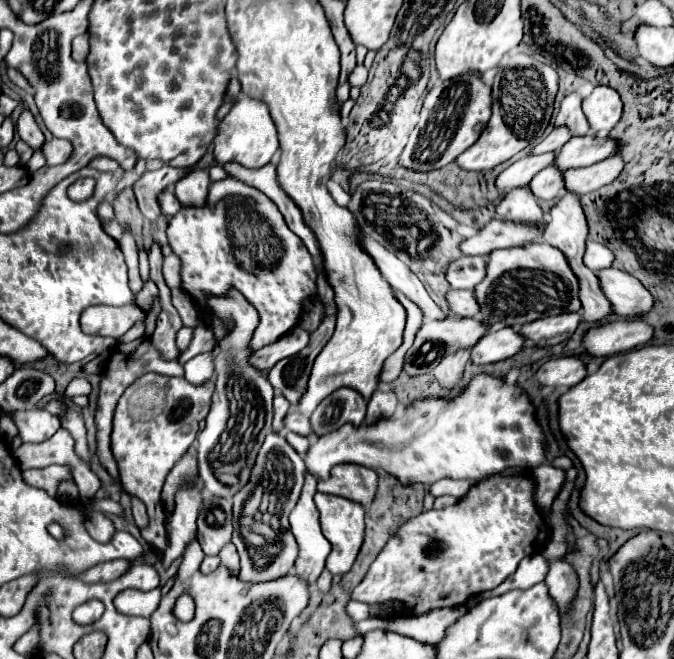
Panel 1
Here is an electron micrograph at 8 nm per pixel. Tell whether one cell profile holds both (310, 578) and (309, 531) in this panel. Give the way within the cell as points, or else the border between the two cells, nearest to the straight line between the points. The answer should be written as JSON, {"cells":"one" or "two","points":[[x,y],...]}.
{"cells":"one","points":[[316,555]]}

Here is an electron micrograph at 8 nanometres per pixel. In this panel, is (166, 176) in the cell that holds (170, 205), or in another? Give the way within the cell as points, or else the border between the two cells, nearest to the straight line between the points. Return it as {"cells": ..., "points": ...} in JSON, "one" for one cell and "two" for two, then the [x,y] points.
{"cells":"two","points":[[163,214],[162,207],[160,206],[159,201],[160,194],[163,194],[166,190],[174,188]]}

